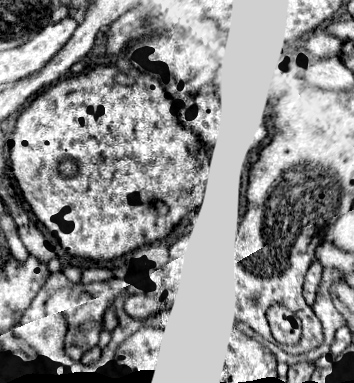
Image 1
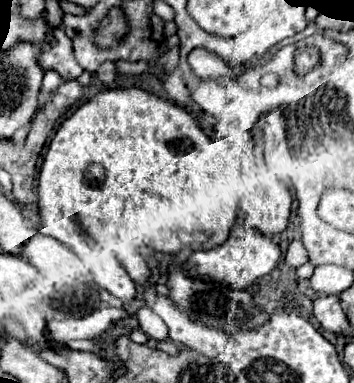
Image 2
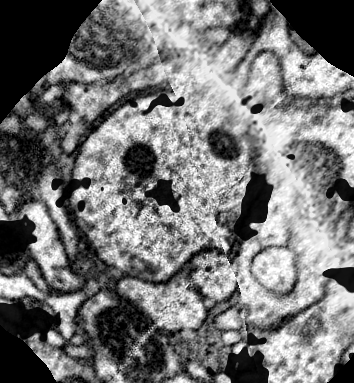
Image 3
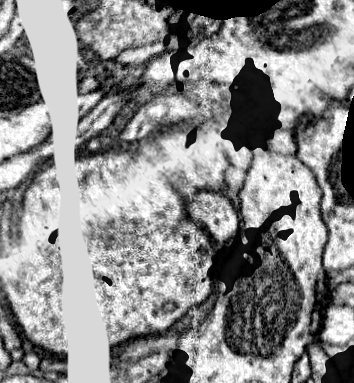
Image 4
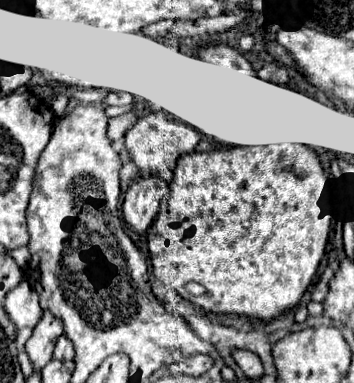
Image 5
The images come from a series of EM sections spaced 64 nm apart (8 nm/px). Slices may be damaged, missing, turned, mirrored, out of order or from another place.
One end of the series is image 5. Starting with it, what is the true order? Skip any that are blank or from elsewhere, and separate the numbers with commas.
5, 4, 1, 2, 3

